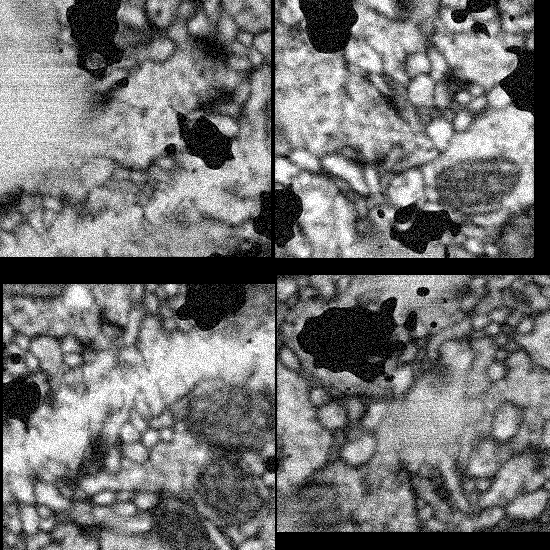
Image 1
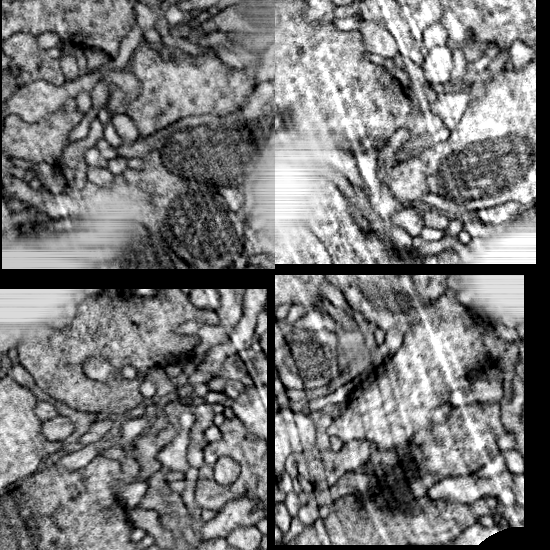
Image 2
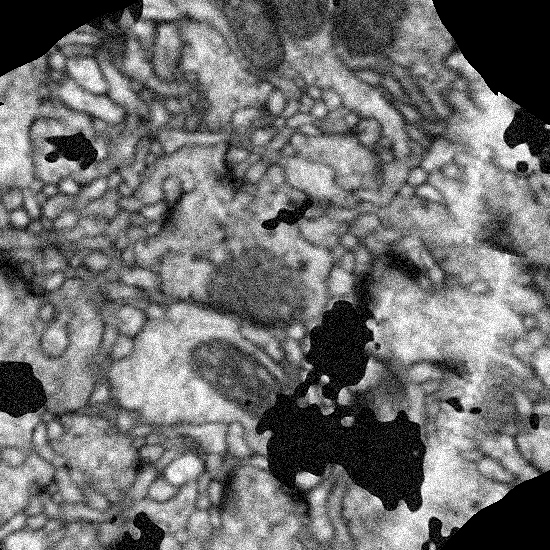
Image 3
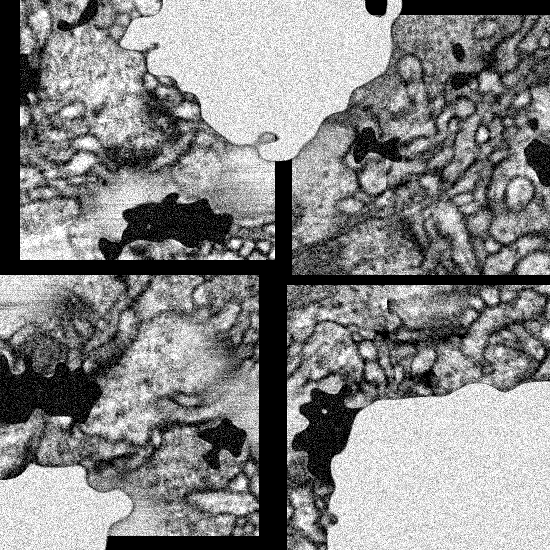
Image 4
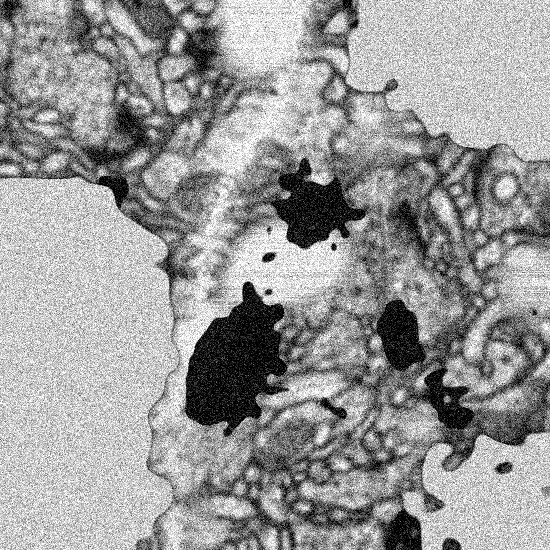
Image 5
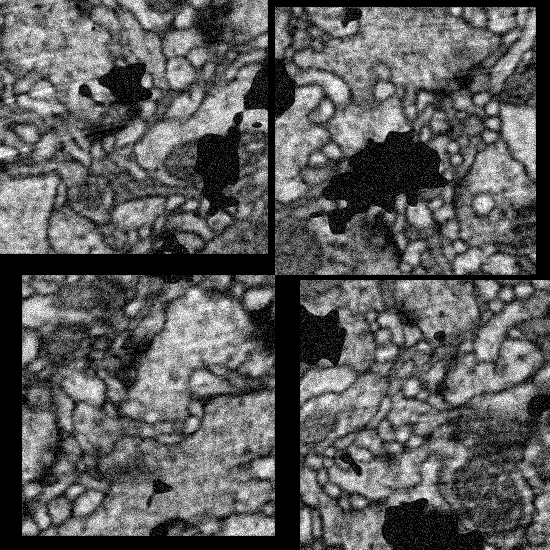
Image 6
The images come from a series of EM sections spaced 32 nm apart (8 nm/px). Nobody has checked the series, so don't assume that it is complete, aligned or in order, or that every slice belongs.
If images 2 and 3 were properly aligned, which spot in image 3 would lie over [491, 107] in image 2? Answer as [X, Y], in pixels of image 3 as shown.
[186, 405]

